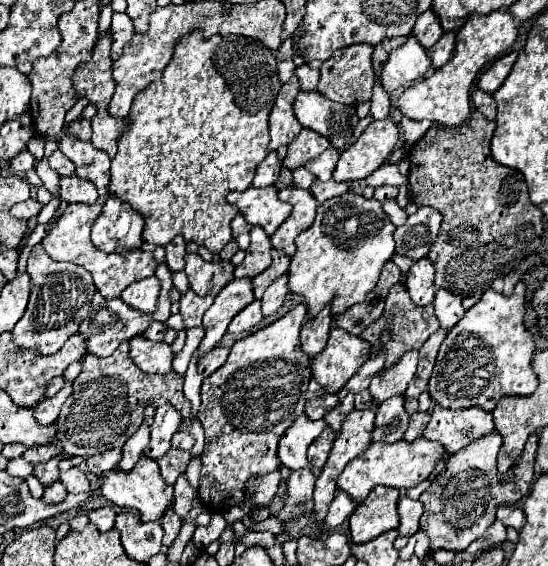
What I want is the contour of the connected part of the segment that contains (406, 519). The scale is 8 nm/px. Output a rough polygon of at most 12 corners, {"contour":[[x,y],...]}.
{"contour":[[407,495],[399,499],[399,537],[395,547],[407,545],[407,539],[419,529],[423,513],[421,501]]}

